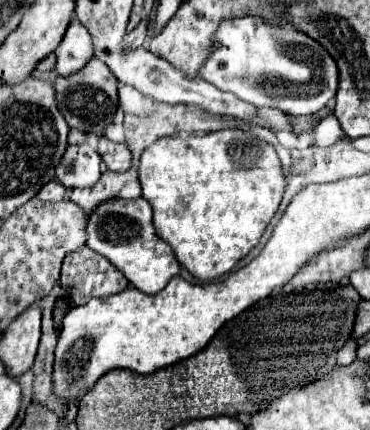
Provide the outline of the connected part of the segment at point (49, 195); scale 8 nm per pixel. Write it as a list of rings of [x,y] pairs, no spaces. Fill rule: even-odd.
[[[49,181],[49,185],[45,185],[41,189],[41,193],[37,193],[37,197],[41,201],[61,201],[65,197],[65,187],[59,181]]]

